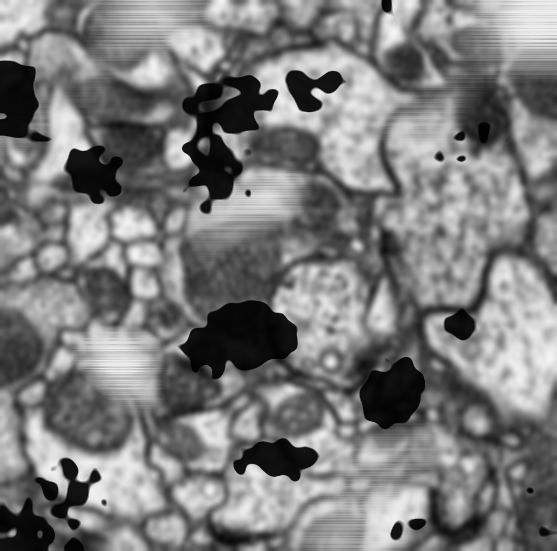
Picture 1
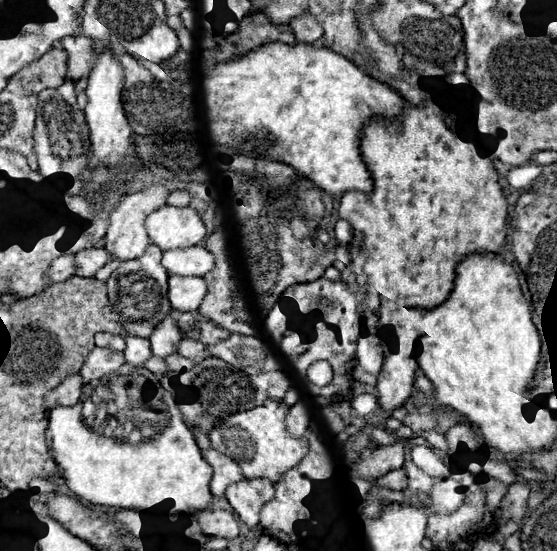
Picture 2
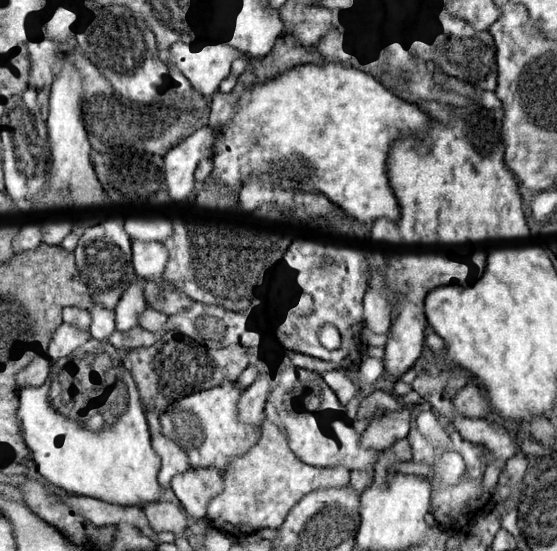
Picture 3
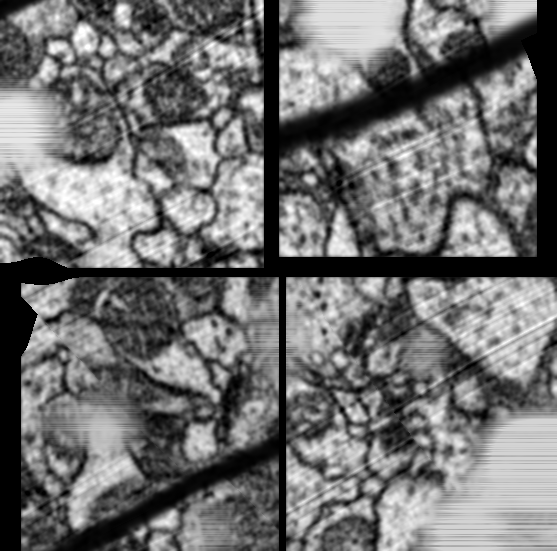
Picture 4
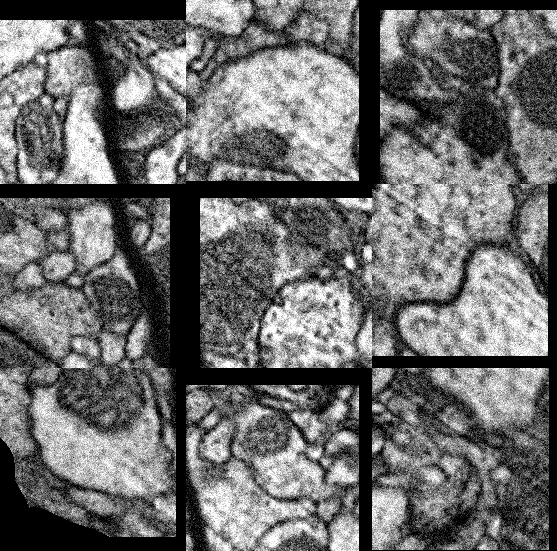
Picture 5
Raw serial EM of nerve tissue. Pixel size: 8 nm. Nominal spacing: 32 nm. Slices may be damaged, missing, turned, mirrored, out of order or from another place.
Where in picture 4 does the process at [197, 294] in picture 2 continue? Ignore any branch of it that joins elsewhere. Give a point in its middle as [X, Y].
[163, 549]

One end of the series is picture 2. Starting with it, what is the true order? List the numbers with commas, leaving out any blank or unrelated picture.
2, 3, 5, 1, 4

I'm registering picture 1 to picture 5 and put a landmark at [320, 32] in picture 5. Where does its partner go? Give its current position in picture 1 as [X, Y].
[347, 33]

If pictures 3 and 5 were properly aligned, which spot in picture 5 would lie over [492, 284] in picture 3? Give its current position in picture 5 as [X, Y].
[470, 303]

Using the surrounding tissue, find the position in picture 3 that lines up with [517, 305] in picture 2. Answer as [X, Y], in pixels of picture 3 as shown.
[553, 283]

